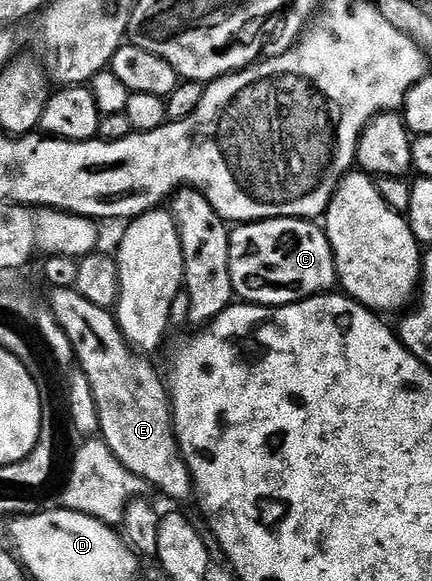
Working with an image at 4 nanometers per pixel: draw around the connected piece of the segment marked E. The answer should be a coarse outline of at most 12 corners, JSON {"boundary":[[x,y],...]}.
{"boundary":[[50,306],[89,379],[103,441],[180,503],[194,495],[170,392],[109,308]]}

